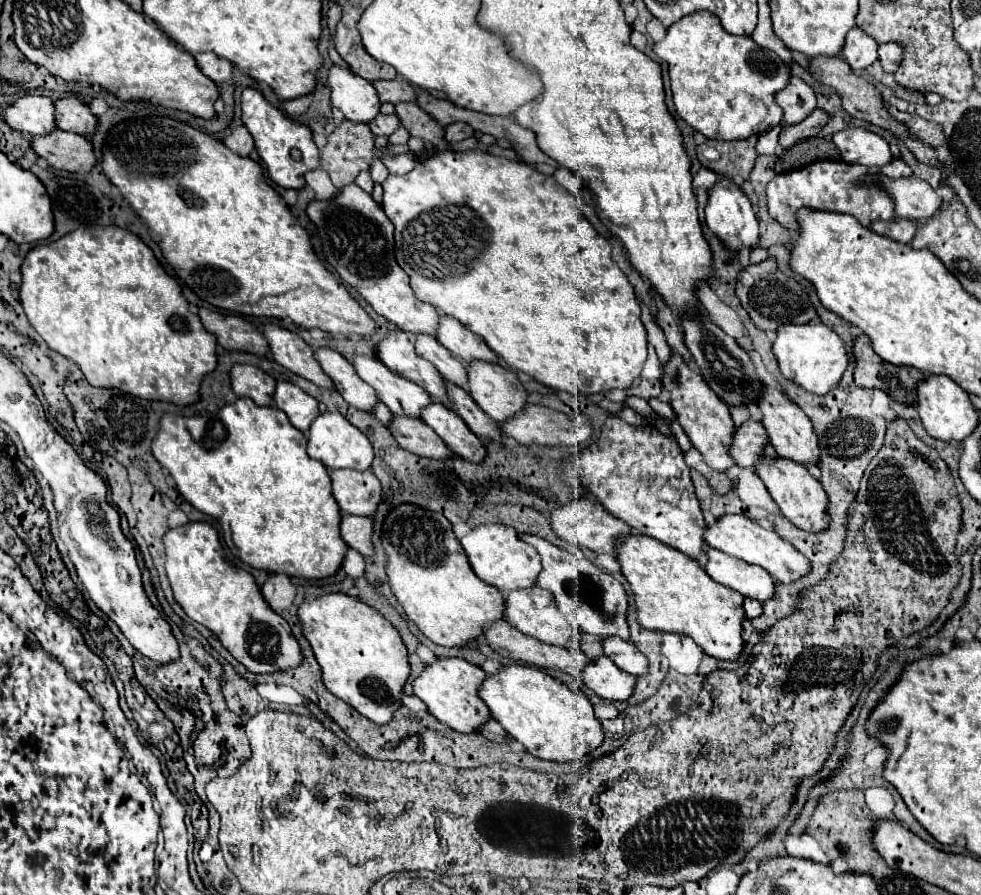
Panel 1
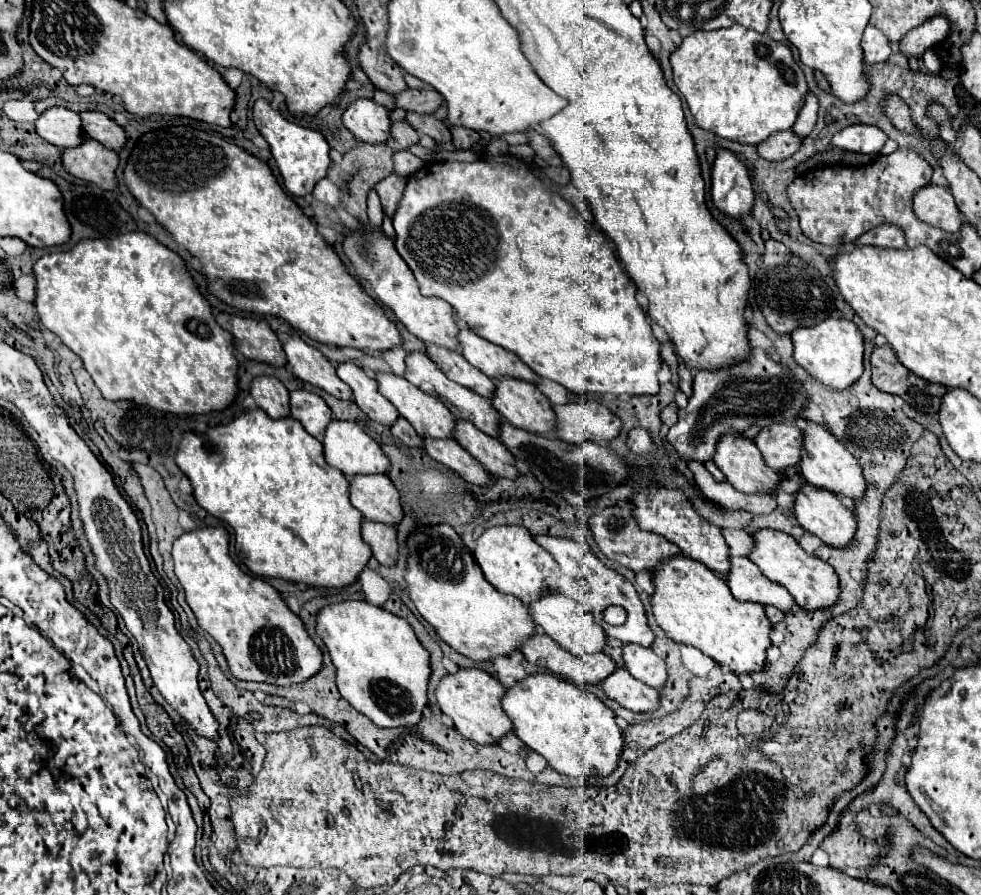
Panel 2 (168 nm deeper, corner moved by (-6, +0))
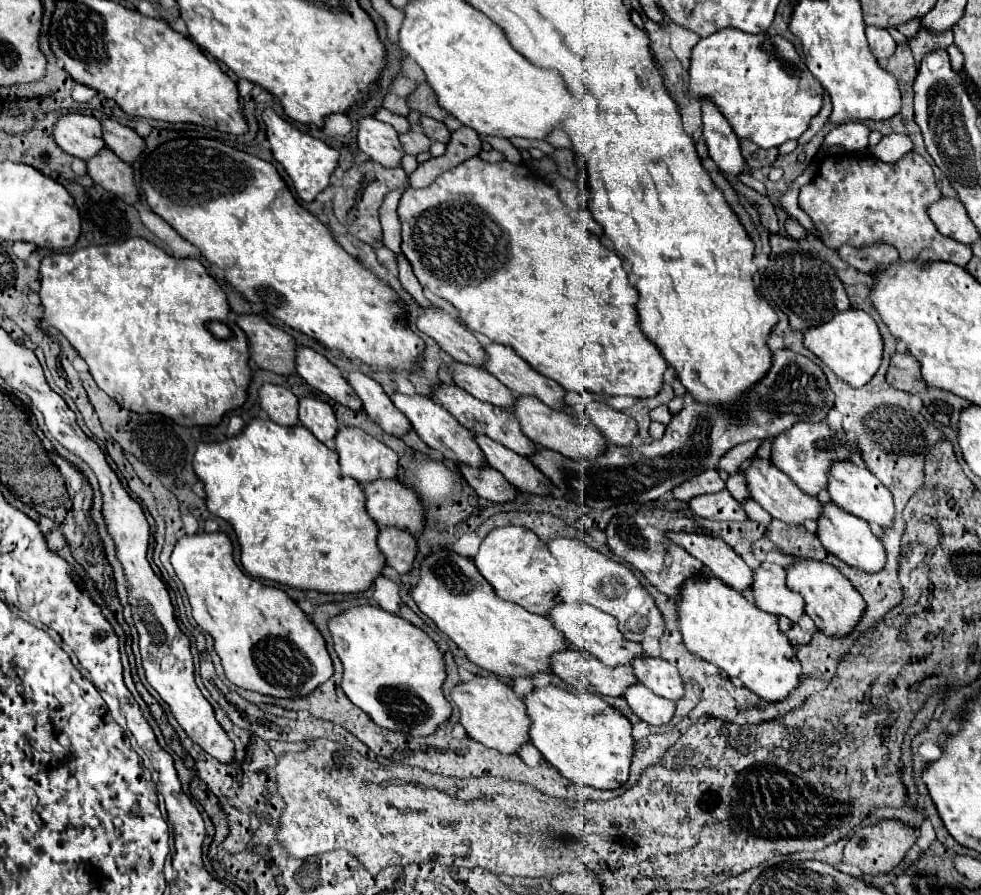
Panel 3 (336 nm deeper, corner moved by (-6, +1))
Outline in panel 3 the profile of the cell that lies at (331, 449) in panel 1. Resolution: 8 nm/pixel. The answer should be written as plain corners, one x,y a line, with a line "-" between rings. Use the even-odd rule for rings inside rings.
344,426
334,438
340,470
344,476
358,480
360,484
376,478
394,478
398,468
398,456
392,448
378,442
360,428

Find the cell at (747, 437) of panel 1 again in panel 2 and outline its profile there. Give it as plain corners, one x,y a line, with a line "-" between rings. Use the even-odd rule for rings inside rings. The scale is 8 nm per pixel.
776,423
762,429
754,443
764,453
766,465
774,471
798,467
802,461
804,433
792,423

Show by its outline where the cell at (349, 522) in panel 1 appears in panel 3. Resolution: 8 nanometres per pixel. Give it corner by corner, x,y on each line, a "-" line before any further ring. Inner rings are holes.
382,526
378,530
378,548
386,556
386,564
398,574
406,574
412,568
416,554
416,538
400,528

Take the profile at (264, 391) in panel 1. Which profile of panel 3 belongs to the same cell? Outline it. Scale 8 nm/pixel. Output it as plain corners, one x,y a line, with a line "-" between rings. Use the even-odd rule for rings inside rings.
264,384
258,390
260,408
282,426
298,424
298,398
284,386
278,384

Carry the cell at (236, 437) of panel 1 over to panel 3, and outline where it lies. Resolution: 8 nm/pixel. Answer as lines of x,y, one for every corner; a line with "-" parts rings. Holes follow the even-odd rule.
254,418
234,438
226,438
224,442
200,442
196,446
196,454
194,454
192,466
194,466
194,472
196,472
198,480
204,482
208,510
214,516
220,516
228,524
232,524
232,528
234,528
234,532
238,536
240,548
242,548
242,566
244,566
244,570
250,576
262,578
262,580
270,580
270,582
278,582
278,584
284,584
284,586
292,586
292,588
298,588
298,590
318,590
318,592
332,592
332,594
364,592
366,588
372,586
374,578
380,576
380,570
384,568
386,558
384,558
384,554
376,546
378,526
374,524
374,520
368,516
368,512
364,508
364,492
362,492
362,486
356,480
340,474
338,454
334,450
330,450
326,444
322,444
320,440
316,440
302,424
296,424
296,426
278,426
272,420

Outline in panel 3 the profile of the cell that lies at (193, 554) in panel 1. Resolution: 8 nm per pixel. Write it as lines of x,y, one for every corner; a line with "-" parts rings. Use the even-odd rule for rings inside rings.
224,532
182,536
170,562
186,588
196,624
214,638
214,648
232,684
276,698
298,698
334,674
316,626
284,590
262,584
234,564
232,542

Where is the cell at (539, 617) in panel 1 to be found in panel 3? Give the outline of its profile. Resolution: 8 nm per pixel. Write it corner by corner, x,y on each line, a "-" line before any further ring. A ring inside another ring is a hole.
558,604
552,608
552,612
546,614
554,628
560,630
566,638
566,642
570,646
576,646
580,650
590,652
592,656
596,656
600,662
604,662
606,666
620,666
620,664
630,664
634,656
644,654
642,646
636,642
626,640
616,624
616,618
608,616
606,612
600,612
598,608
590,606
590,604

